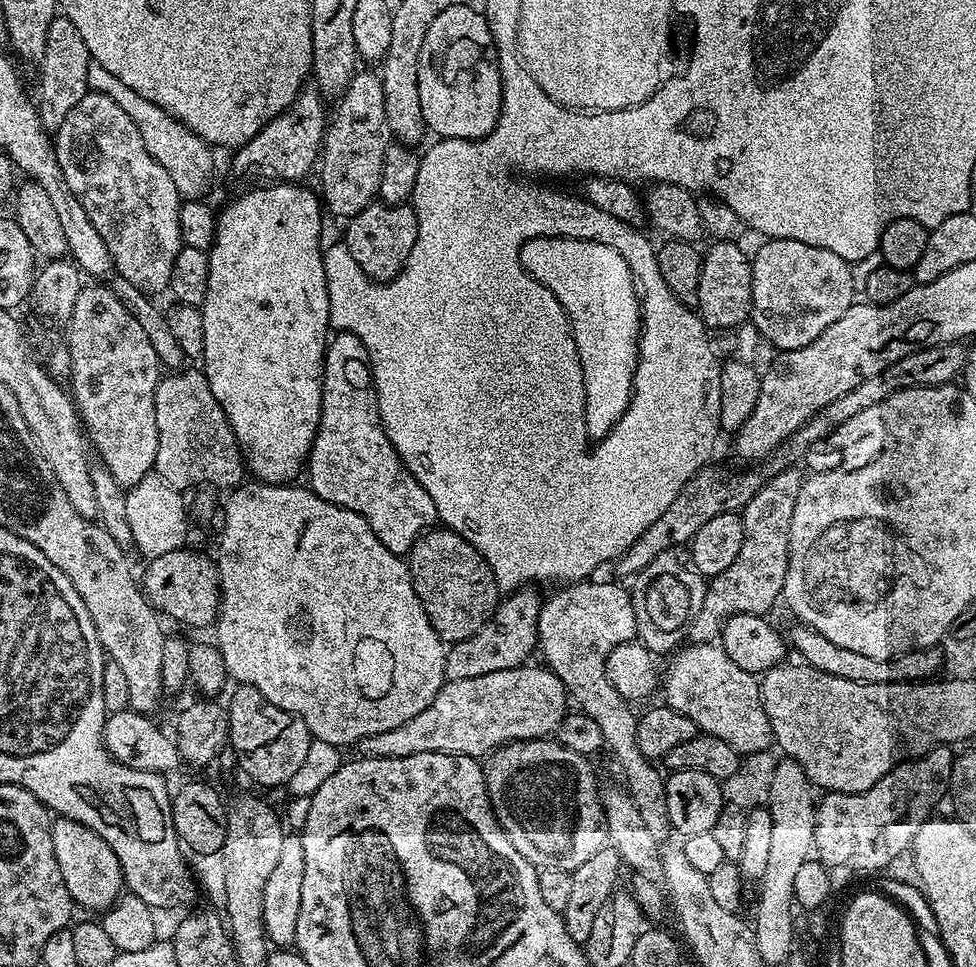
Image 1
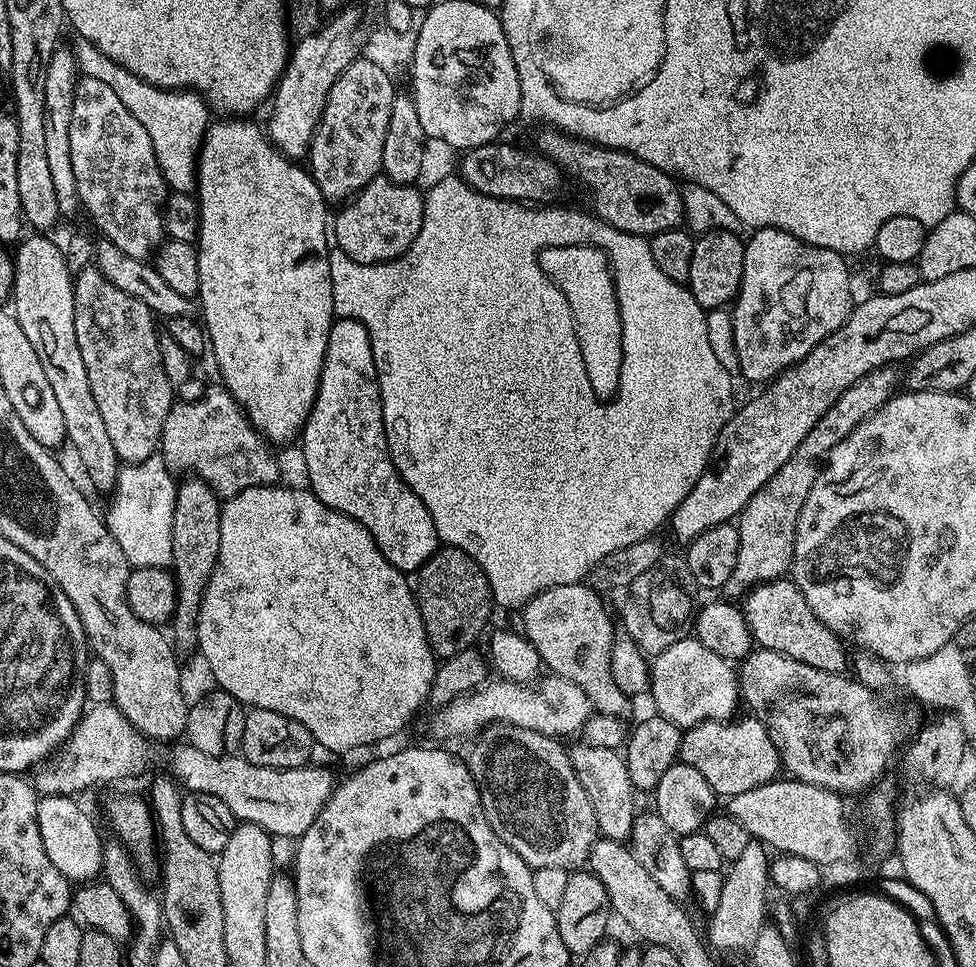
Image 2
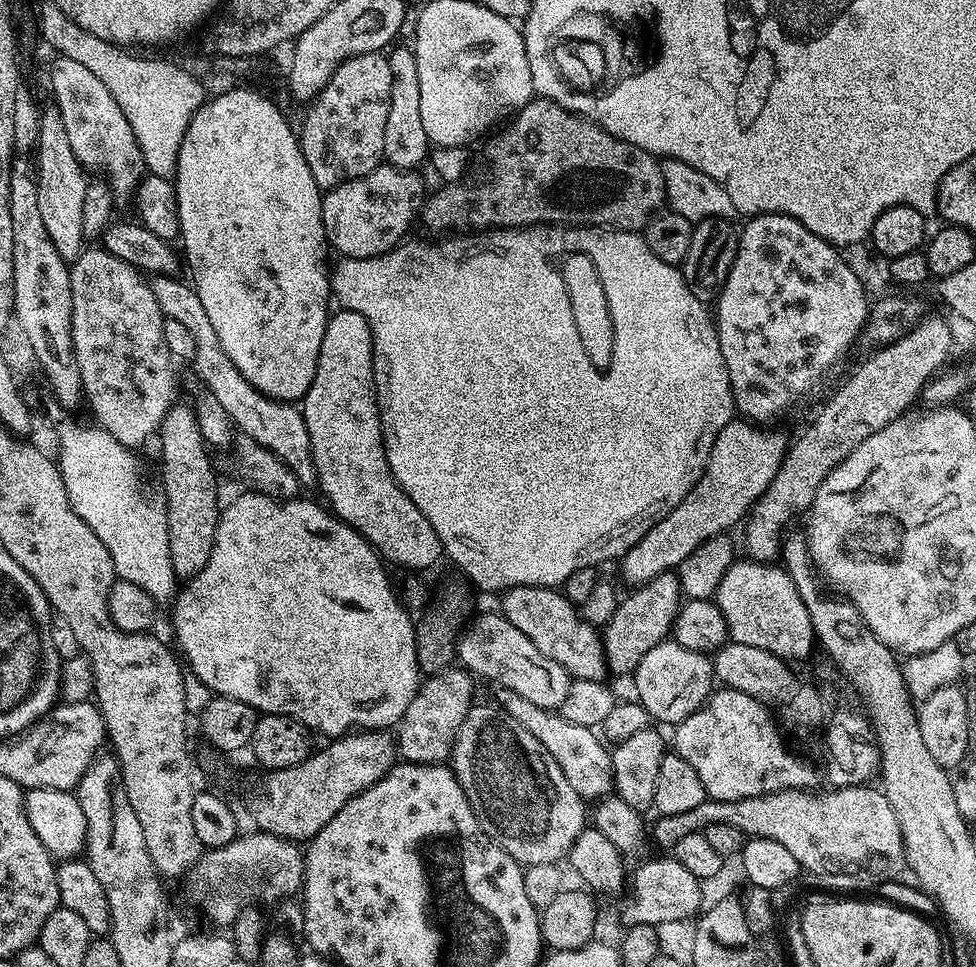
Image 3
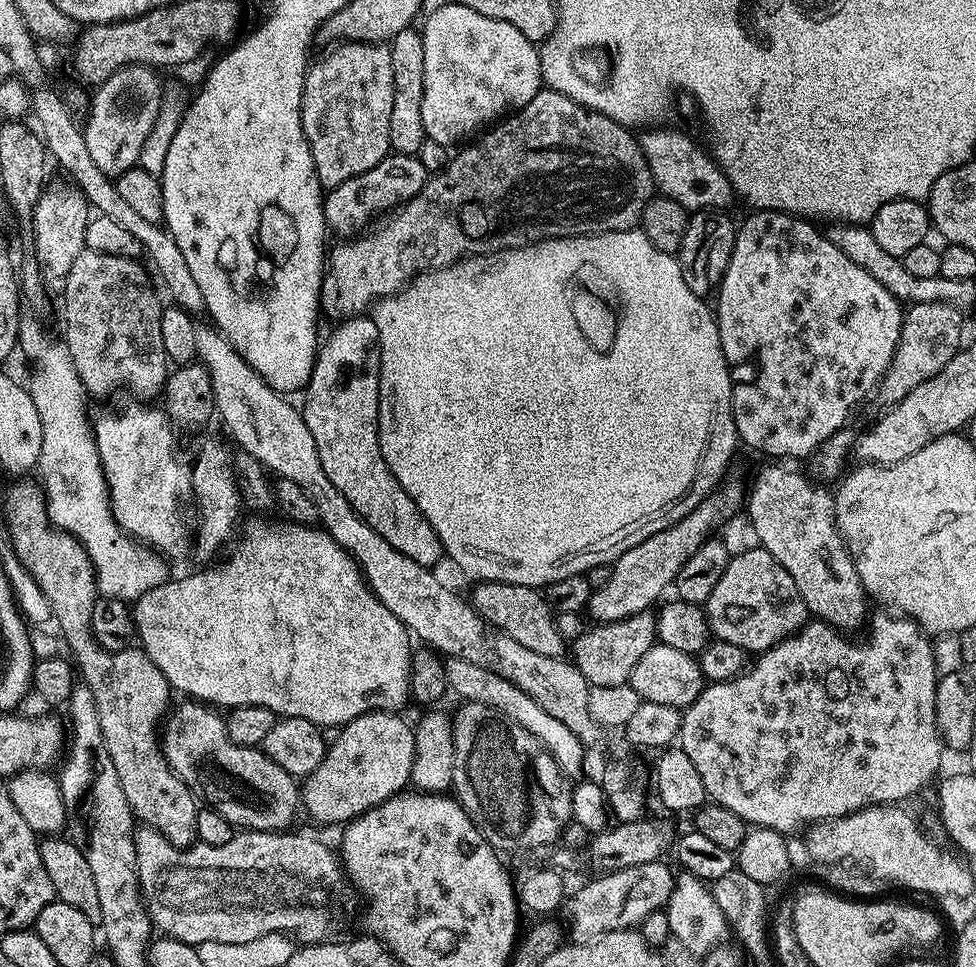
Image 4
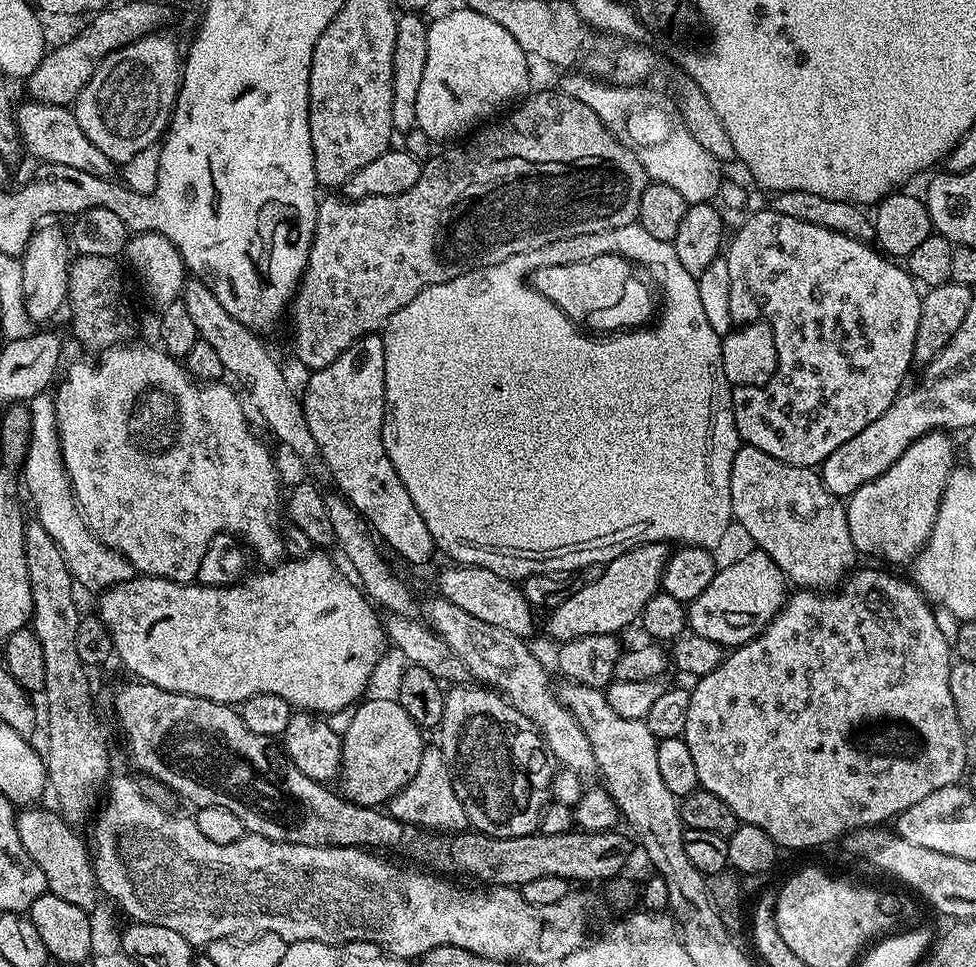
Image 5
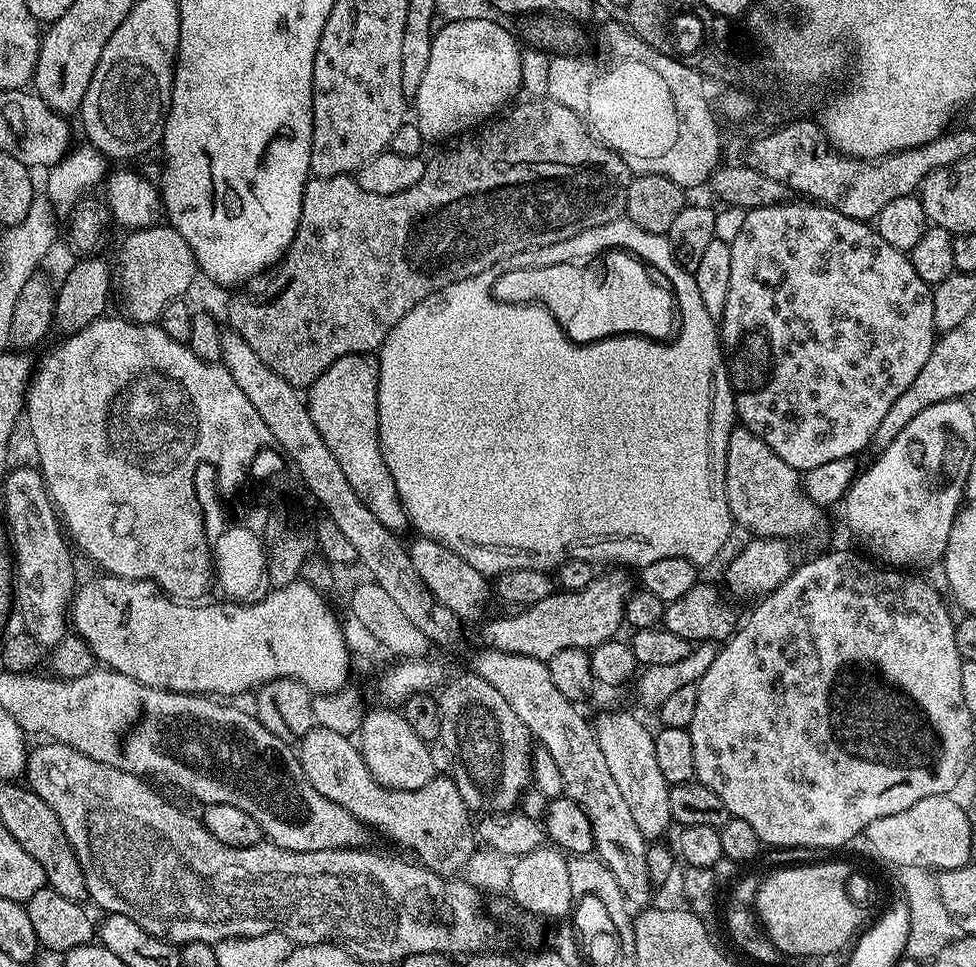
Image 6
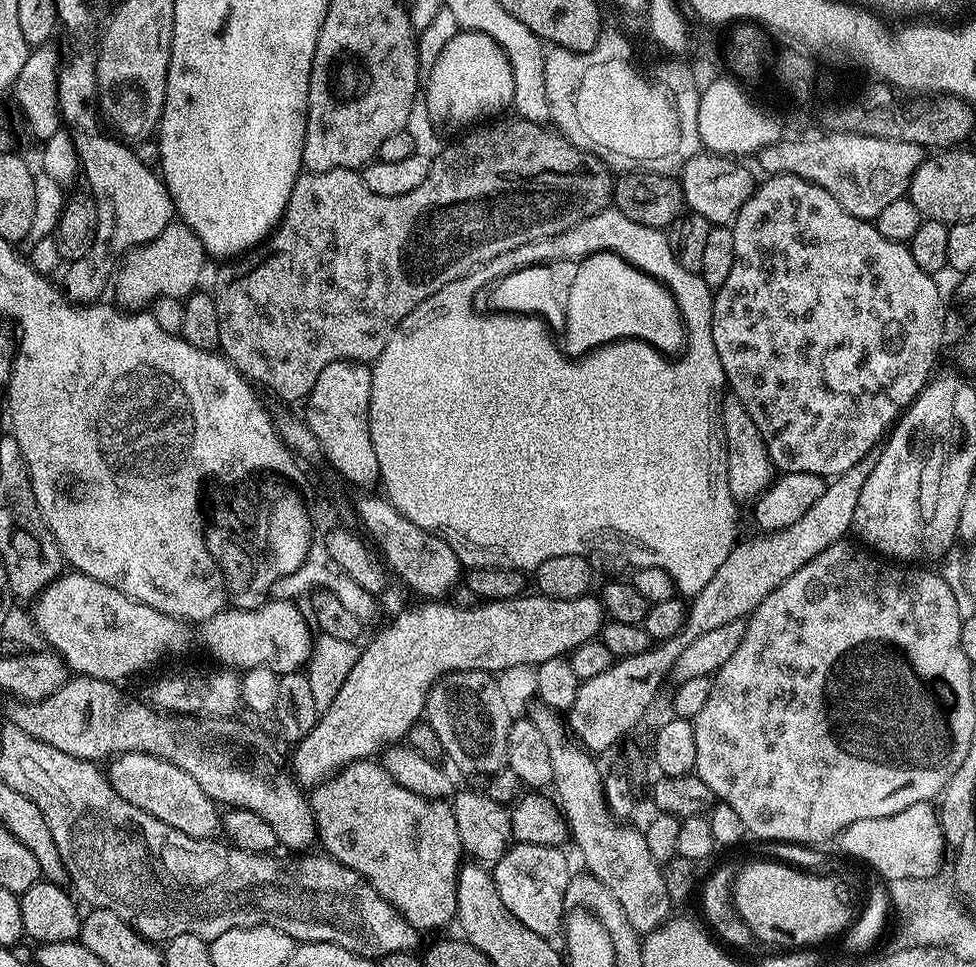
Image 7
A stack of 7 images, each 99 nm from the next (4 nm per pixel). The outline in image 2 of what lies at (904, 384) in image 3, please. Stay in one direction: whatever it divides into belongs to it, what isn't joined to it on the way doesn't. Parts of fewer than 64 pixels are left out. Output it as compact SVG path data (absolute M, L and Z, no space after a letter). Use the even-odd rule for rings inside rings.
M892 366L875 368L857 384L847 388L834 402L834 406L830 406L830 410L826 410L826 414L822 414L822 418L814 422L814 430L810 430L810 434L806 434L806 438L798 442L798 450L794 450L794 454L786 458L786 466L782 466L782 470L778 470L778 474L774 474L774 478L770 478L770 482L766 482L766 486L762 486L762 490L758 490L758 494L750 498L738 517L740 541L737 564L729 580L724 583L722 592L725 597L743 597L749 588L779 580L791 573L798 514L802 514L806 494L810 494L818 475L816 456L827 457L832 448L849 436L867 416L873 416L884 403L892 399L901 387L899 384L902 384L901 373L899 376L896 371Z

